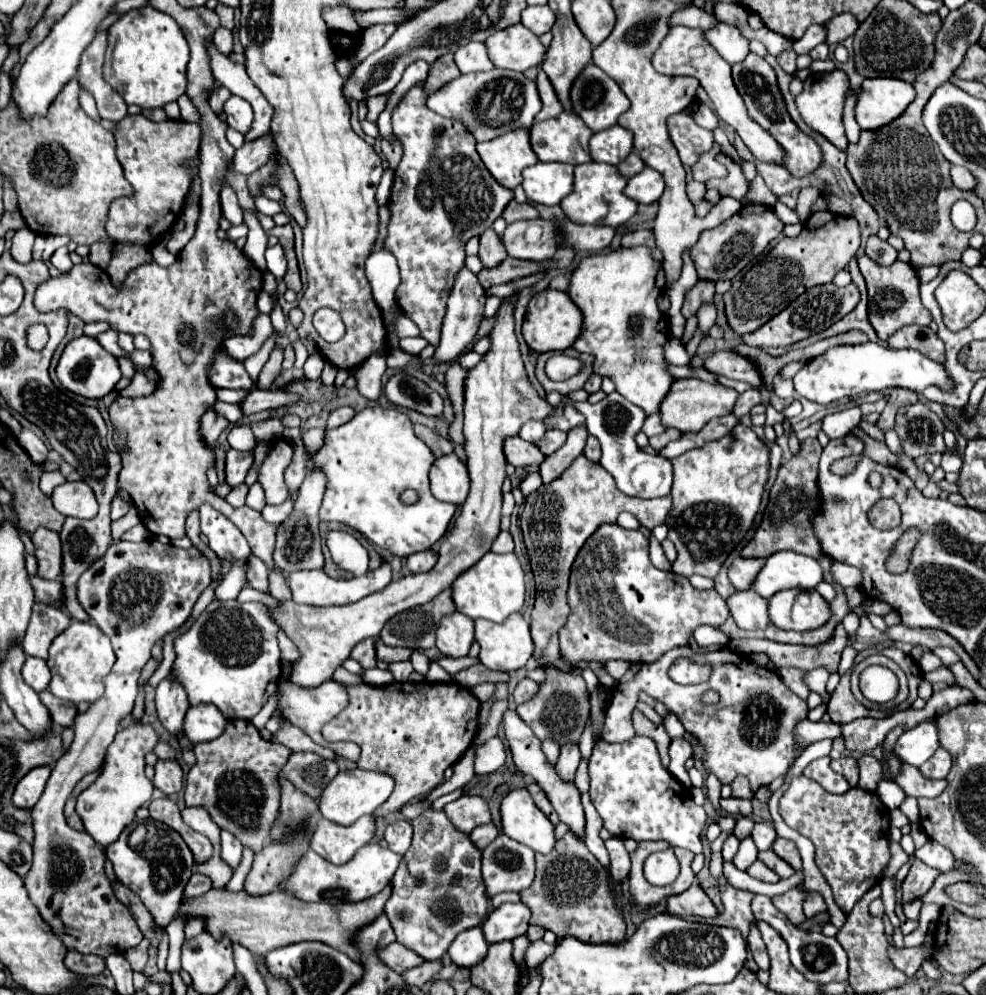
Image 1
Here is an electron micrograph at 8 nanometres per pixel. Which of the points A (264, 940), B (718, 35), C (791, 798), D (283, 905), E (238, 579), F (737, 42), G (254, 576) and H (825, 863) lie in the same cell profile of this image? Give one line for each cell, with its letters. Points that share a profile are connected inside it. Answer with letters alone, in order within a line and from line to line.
A D
B F
C H
E
G

